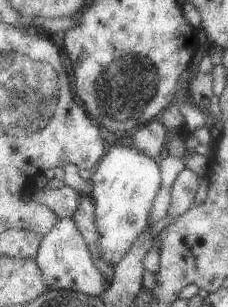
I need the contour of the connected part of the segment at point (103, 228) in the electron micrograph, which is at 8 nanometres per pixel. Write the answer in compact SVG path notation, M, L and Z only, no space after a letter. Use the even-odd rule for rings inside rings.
M117 144L103 156L102 162L91 173L91 178L101 254L105 262L117 265L131 250L131 246L134 246L139 234L147 229L151 208L162 186L162 168L154 158L143 154L143 150L135 144Z

